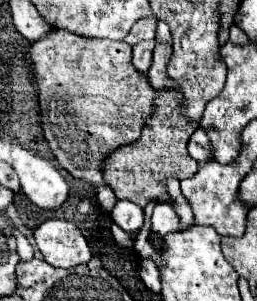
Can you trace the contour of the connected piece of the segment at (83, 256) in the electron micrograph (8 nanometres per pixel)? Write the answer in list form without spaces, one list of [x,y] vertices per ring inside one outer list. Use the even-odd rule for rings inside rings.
[[[49,219],[35,229],[33,237],[45,261],[53,267],[71,269],[91,259],[91,249],[85,237],[69,221]]]

